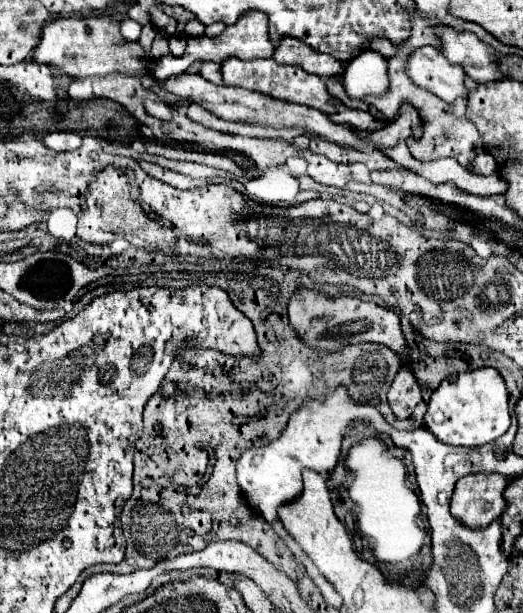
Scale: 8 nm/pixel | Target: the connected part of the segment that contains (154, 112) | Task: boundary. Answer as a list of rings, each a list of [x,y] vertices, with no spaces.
[[[146,100],[146,102],[144,102],[144,106],[146,106],[146,112],[150,112],[150,116],[154,116],[154,118],[158,118],[158,120],[170,120],[168,104]]]

